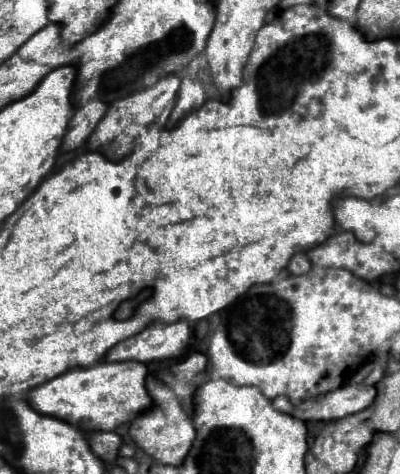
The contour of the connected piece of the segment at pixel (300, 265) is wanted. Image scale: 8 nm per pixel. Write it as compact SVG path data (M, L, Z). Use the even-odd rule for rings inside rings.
M297 252L297 254L289 260L289 264L287 264L287 270L289 270L291 274L307 274L309 268L311 268L311 264L309 264L309 260L307 260L307 256L305 256L303 252Z

